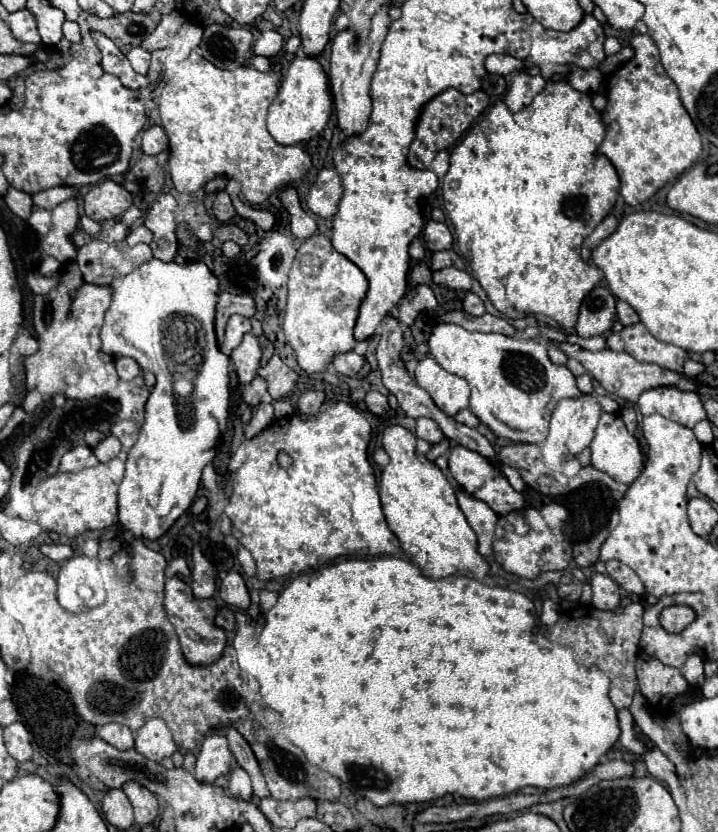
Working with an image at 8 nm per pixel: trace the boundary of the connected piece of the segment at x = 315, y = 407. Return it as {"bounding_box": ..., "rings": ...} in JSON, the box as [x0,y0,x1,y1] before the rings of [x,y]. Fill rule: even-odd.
{"bounding_box":[298,391,324,415],"rings":[[[304,391],[300,395],[300,401],[298,401],[298,413],[314,415],[316,411],[320,411],[322,403],[324,403],[324,393],[322,391]]]}

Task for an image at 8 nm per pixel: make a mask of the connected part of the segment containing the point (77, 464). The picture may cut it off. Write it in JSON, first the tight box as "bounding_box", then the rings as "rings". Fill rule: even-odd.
{"bounding_box":[60,445,98,471],"rings":[[[78,445],[74,449],[70,449],[64,457],[62,457],[62,463],[60,463],[60,469],[62,471],[80,471],[84,467],[92,467],[96,465],[98,459],[92,451],[92,447],[88,445]]]}

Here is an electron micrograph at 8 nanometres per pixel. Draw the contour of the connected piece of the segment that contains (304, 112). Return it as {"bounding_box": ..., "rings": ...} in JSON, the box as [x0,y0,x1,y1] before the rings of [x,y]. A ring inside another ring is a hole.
{"bounding_box":[268,57,332,145],"rings":[[[296,57],[282,77],[280,91],[268,109],[268,133],[282,145],[296,145],[308,141],[324,131],[332,113],[332,93],[328,75],[316,57]]]}

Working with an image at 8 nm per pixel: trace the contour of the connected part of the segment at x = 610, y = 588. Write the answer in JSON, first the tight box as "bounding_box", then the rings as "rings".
{"bounding_box":[590,573,621,609],"rings":[[[596,573],[590,579],[592,605],[598,609],[616,609],[621,602],[620,587],[610,575]]]}

